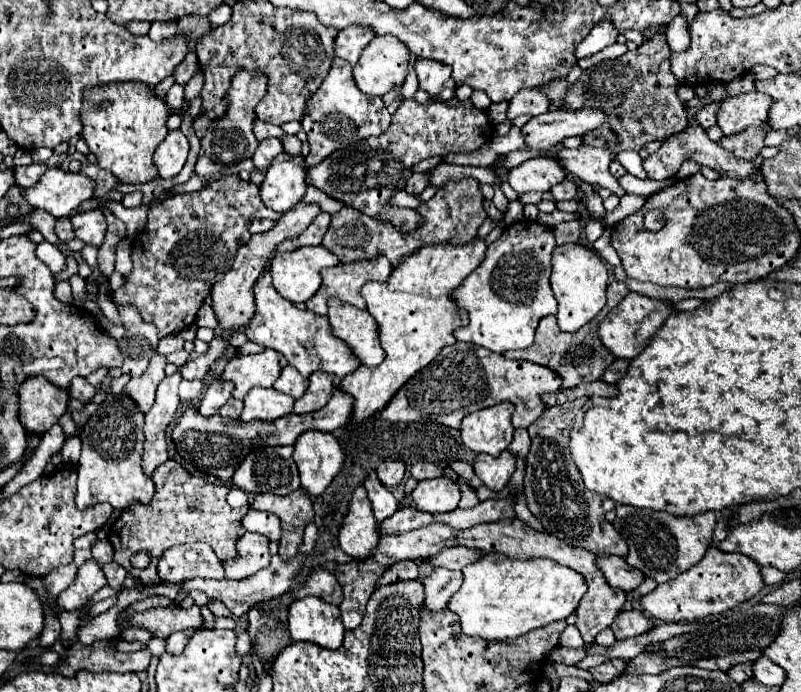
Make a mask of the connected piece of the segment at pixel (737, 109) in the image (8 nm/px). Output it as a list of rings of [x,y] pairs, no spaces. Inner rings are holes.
[[[750,92],[744,96],[728,98],[718,110],[718,124],[726,136],[738,134],[748,126],[758,128],[768,120],[770,104],[770,96],[762,92]]]

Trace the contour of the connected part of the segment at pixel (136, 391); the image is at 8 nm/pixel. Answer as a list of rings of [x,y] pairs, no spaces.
[[[152,356],[146,372],[142,376],[136,376],[136,378],[130,378],[130,382],[124,386],[124,394],[128,398],[132,398],[132,402],[138,406],[138,410],[142,414],[146,414],[152,404],[154,404],[154,398],[156,398],[156,388],[160,384],[160,380],[166,376],[164,374],[164,368],[166,368],[166,356]]]

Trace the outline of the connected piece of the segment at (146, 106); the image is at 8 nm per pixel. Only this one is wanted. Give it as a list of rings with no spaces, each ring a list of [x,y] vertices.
[[[126,82],[126,84],[108,84],[102,88],[90,88],[86,90],[86,104],[82,106],[82,116],[80,116],[82,126],[84,126],[82,138],[86,140],[90,152],[96,154],[100,168],[110,170],[120,182],[144,184],[144,182],[158,178],[152,158],[154,158],[158,144],[168,134],[168,126],[166,126],[168,116],[170,116],[170,110],[168,110],[166,100],[156,96],[154,88],[146,88],[146,84]]]

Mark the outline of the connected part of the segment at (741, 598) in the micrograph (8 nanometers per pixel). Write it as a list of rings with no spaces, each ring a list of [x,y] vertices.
[[[708,548],[706,556],[694,568],[678,574],[666,584],[658,584],[654,592],[642,596],[640,604],[646,614],[662,622],[696,622],[700,618],[732,610],[734,606],[754,598],[764,586],[760,566],[750,556]]]

